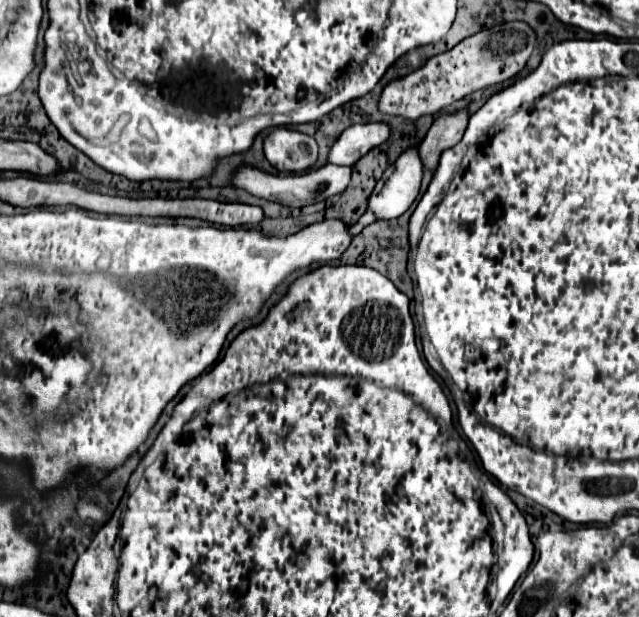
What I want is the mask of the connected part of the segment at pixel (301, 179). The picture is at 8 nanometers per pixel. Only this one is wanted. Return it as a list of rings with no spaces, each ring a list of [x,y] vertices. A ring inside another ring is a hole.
[[[329,163],[329,165],[325,165],[325,167],[317,169],[317,171],[279,177],[279,175],[271,175],[271,173],[265,173],[261,169],[243,165],[235,173],[233,181],[235,181],[235,187],[241,187],[241,189],[257,195],[257,197],[263,197],[263,199],[269,199],[269,201],[277,201],[277,203],[285,203],[289,207],[305,207],[305,205],[311,205],[311,203],[317,203],[317,201],[323,201],[327,197],[333,197],[333,195],[341,193],[349,185],[351,173],[353,173],[353,167],[331,165]]]

